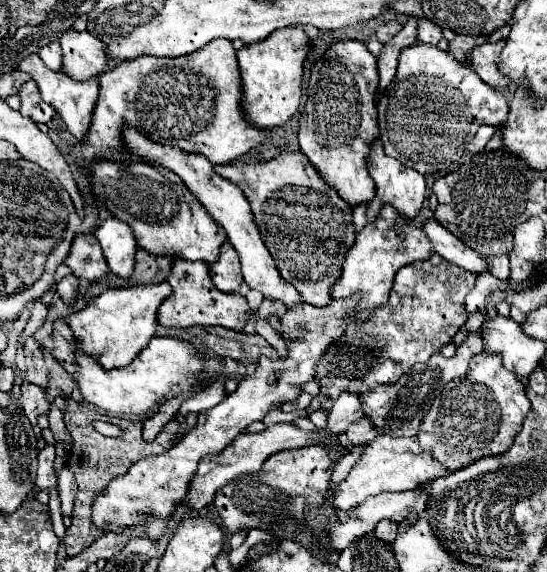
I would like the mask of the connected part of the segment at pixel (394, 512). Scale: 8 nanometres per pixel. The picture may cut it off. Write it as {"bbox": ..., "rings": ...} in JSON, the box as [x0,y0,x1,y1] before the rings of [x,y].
{"bbox":[329,488,427,550],"rings":[[[415,488],[415,490],[407,490],[407,492],[383,492],[383,494],[377,494],[377,496],[371,496],[367,498],[363,504],[359,504],[357,508],[351,510],[351,518],[345,522],[345,524],[339,524],[339,522],[333,522],[329,526],[329,538],[331,538],[331,546],[335,550],[345,550],[353,540],[359,540],[363,538],[365,534],[373,532],[375,530],[375,524],[383,518],[387,520],[405,520],[407,518],[407,512],[411,512],[411,508],[415,508],[415,514],[421,514],[425,512],[427,508],[427,488]]]}

